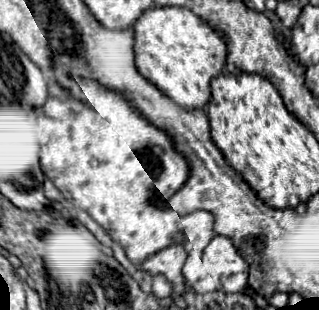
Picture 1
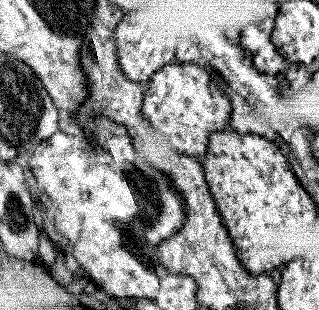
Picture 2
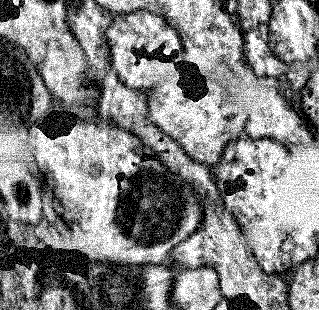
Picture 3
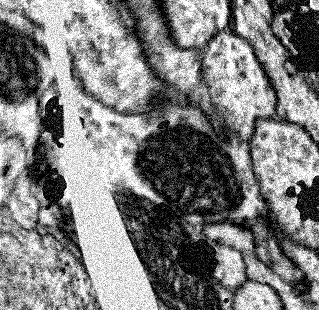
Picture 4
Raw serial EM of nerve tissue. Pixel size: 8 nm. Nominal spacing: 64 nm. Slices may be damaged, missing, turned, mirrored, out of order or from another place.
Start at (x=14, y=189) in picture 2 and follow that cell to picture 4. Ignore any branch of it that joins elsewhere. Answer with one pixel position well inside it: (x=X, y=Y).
(x=6, y=165)

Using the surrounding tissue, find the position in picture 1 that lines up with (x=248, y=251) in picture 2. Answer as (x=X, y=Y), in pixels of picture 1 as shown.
(x=271, y=189)

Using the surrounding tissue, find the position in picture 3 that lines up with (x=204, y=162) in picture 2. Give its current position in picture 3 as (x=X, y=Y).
(x=213, y=170)

